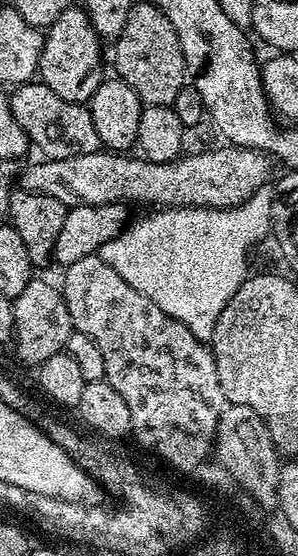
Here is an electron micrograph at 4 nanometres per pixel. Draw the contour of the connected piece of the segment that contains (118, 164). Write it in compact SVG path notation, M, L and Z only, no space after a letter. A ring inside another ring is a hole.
M223 144L223 149L210 149L207 153L194 153L191 157L182 155L175 161L168 162L150 162L143 160L138 155L123 155L118 151L99 151L97 153L89 153L88 155L72 155L68 159L38 159L35 165L30 165L18 177L16 182L17 188L28 191L29 193L39 193L40 195L48 195L52 199L56 199L61 205L73 207L75 205L120 205L123 203L131 203L130 201L139 201L142 205L154 205L150 207L193 207L195 209L231 209L237 205L243 205L248 199L252 199L252 195L256 195L256 191L260 191L260 187L264 187L271 180L270 165L271 158L262 153L258 149L245 149L239 145Z

